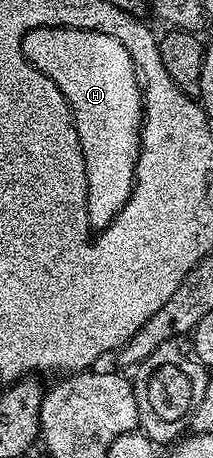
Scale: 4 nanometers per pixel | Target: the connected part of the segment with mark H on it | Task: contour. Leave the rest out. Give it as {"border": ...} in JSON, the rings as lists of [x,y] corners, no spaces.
{"border":[[[41,26],[40,28],[32,28],[22,37],[22,55],[25,56],[37,70],[44,72],[44,76],[48,76],[48,80],[52,80],[52,84],[56,84],[56,88],[60,88],[60,92],[66,98],[66,103],[70,105],[70,110],[74,114],[74,127],[78,133],[80,148],[84,156],[84,168],[86,169],[86,211],[88,212],[88,220],[95,231],[101,232],[113,222],[114,218],[121,212],[124,204],[130,198],[130,193],[134,191],[134,169],[138,163],[138,148],[142,128],[142,91],[138,89],[138,77],[134,71],[132,56],[128,56],[128,48],[124,48],[124,44],[120,44],[120,40],[116,40],[104,32],[96,32],[95,30],[73,30],[67,26]]]}

